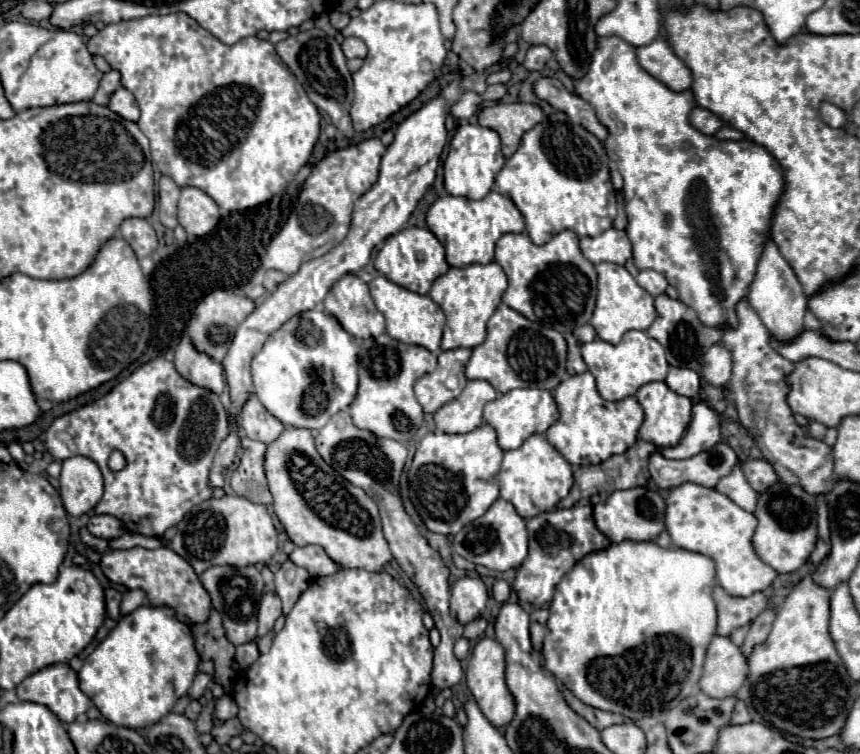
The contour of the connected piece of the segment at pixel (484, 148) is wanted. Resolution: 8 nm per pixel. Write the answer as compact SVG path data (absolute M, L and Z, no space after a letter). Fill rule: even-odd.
M460 125L450 141L450 151L444 161L444 187L450 195L482 199L490 193L502 165L504 157L500 153L500 137L496 131L482 125Z

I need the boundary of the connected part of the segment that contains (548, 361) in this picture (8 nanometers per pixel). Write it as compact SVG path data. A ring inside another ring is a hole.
M500 305L488 321L488 337L472 349L466 365L468 379L484 379L496 391L506 393L516 387L538 387L554 391L566 377L566 341L564 337L540 323L528 321L508 305Z

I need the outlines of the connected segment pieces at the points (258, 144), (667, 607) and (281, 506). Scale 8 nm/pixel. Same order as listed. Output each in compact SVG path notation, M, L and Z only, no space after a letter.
M180 11L180 13L170 13L170 15L148 15L142 19L110 23L104 29L100 29L94 37L90 37L86 41L86 47L88 47L90 55L102 55L110 63L110 67L122 75L122 87L126 87L128 91L134 93L138 107L140 107L138 127L150 139L150 153L152 153L152 159L154 159L156 167L160 169L160 173L170 175L178 183L178 187L198 187L198 189L206 191L206 195L210 195L218 203L220 209L244 211L244 209L270 201L276 193L284 191L288 187L288 183L296 177L296 173L308 163L312 149L320 135L320 113L314 107L314 103L310 103L310 99L308 99L304 87L298 83L298 79L294 79L290 69L284 63L280 63L278 55L274 53L276 49L270 41L262 41L258 37L246 37L234 45L224 45L210 31L200 27L192 17L188 17L186 13Z
M636 541L612 543L610 547L606 547L602 551L594 551L590 555L586 555L584 559L580 559L574 565L574 569L570 573L566 573L562 577L562 581L556 587L554 599L550 603L550 617L546 623L548 635L546 635L544 647L542 647L546 669L552 671L586 705L592 705L592 707L602 709L602 711L626 715L626 711L630 711L630 703L634 703L634 691L636 691L636 703L642 707L642 715L638 715L638 719L642 719L646 715L658 715L660 711L668 709L670 705L674 705L678 699L684 697L682 681L688 677L688 671L692 675L692 683L686 683L684 687L688 689L688 695L692 691L696 691L696 683L700 679L700 669L704 663L706 647L708 647L710 639L716 635L716 607L714 607L714 592L712 599L712 589L714 589L712 581L714 581L714 561L710 557L700 555L700 553L692 553L686 549L662 549L660 545L656 545L652 541L646 541L646 543L636 543Z
M286 427L282 435L268 445L264 473L274 497L274 513L296 545L320 545L342 567L362 567L366 571L382 571L382 567L392 559L388 543L382 535L378 505L370 495L366 495L364 489L354 487L318 455L310 429Z

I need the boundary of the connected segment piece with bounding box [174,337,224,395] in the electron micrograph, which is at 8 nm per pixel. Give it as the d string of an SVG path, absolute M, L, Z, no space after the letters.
M184 337L178 343L176 355L174 355L174 365L176 365L176 371L184 379L190 379L190 383L194 383L198 387L206 387L208 391L214 391L216 395L222 393L222 389L224 389L222 365L212 361L208 355L196 351L190 337Z

